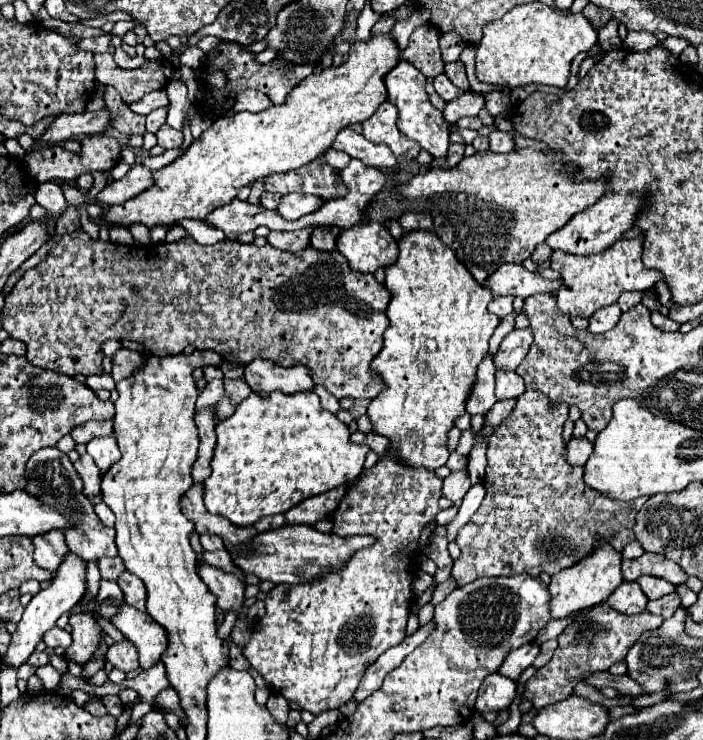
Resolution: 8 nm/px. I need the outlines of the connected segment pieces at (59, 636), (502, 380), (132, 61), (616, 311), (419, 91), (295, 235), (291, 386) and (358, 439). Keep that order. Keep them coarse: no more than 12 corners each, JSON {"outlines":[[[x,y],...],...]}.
{"outlines":[[[52,627],[42,639],[48,647],[68,647],[72,637],[66,629]],[[514,371],[496,373],[496,397],[520,397],[524,379]],[[116,47],[114,59],[124,69],[141,67],[145,56],[129,57]],[[616,303],[598,309],[590,321],[588,331],[604,333],[614,329],[620,319]],[[408,61],[388,75],[398,129],[432,157],[446,157],[450,125]],[[314,227],[272,231],[266,239],[282,251],[302,251],[310,245]],[[256,359],[246,365],[254,393],[298,393],[314,387],[304,367]],[[378,433],[352,435],[354,443],[368,445],[376,455],[384,455],[390,447],[388,437]]]}

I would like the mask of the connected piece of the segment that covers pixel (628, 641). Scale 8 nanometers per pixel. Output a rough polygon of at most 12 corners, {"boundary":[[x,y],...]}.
{"boundary":[[580,611],[526,683],[536,709],[624,661],[652,613]]}

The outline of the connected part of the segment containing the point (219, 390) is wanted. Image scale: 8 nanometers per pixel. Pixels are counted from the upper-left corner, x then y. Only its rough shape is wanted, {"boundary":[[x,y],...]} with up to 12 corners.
{"boundary":[[214,379],[200,391],[196,409],[214,409],[224,381]]}

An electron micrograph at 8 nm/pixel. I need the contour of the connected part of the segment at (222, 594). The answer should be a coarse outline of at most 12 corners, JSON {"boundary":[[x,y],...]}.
{"boundary":[[208,563],[196,571],[220,609],[240,613],[244,581]]}

